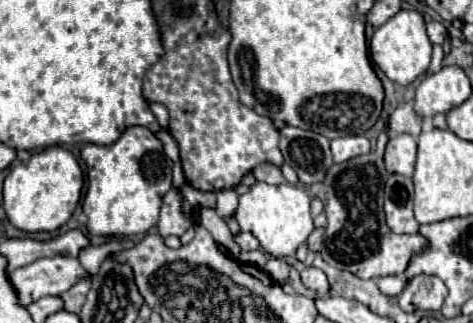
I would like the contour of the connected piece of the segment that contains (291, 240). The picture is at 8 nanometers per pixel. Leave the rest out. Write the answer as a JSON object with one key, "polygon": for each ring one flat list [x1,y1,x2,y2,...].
{"polygon":[[255,183,249,193,239,197,237,207,237,223,241,231,253,233,261,249,271,257,289,257,295,255,297,247,305,243,305,239,313,231,313,217,309,211,309,195,297,185,269,185,269,183]]}

